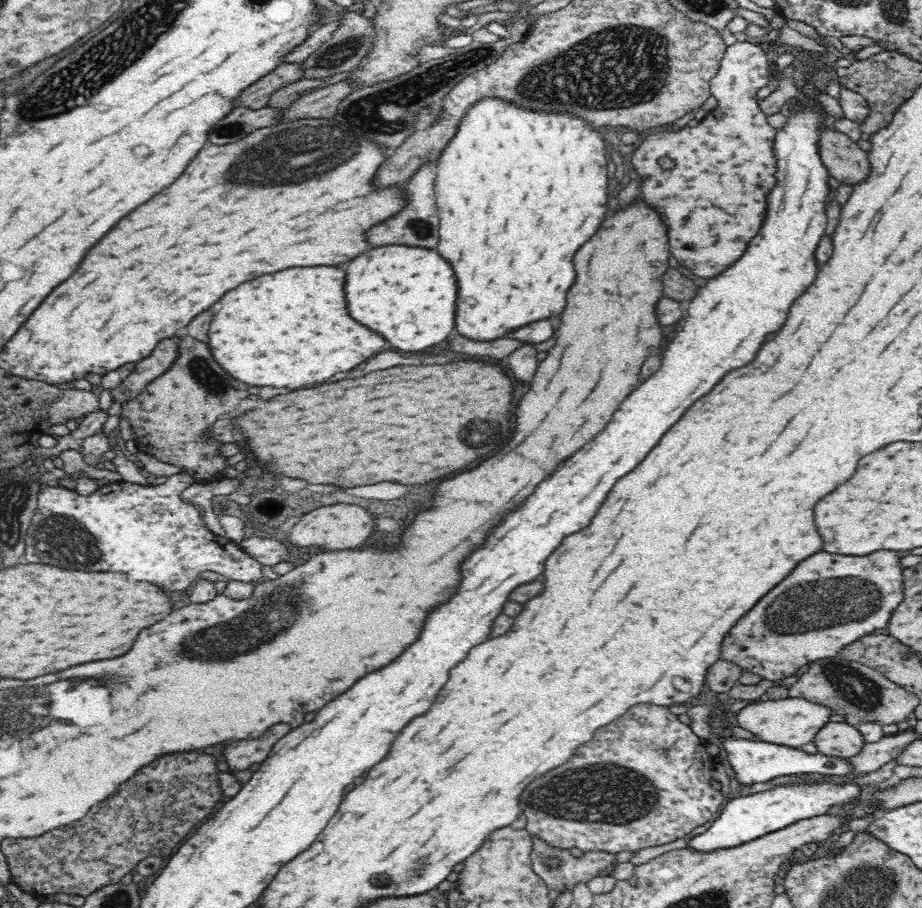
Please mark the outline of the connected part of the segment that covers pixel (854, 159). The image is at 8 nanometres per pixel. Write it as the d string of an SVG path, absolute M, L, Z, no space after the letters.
M825 125L819 132L819 155L829 175L852 188L871 173L867 152L844 132Z

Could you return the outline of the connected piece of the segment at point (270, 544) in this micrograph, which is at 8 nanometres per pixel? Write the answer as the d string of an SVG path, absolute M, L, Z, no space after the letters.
M255 534L254 537L242 539L238 545L245 553L258 560L264 566L276 566L278 562L288 561L294 558L292 550L286 544L276 539L269 539Z

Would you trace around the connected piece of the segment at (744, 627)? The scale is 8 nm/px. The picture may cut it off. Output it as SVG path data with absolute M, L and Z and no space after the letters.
M880 550L862 558L818 552L800 562L783 581L769 590L756 606L732 626L723 638L719 658L737 664L744 673L776 681L792 677L808 662L837 656L844 646L872 634L873 630L887 626L891 612L899 606L904 596L903 570L900 558L892 550Z

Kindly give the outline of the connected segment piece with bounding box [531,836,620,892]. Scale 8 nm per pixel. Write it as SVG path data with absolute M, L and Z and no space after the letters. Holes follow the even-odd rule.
M532 836L532 854L531 854L531 865L534 872L545 882L548 890L560 890L572 891L575 884L578 882L588 882L591 881L596 876L600 876L600 871L605 868L611 868L608 873L613 871L614 867L617 867L620 863L614 862L614 853L604 852L603 850L590 850L590 852L584 852L582 857L574 857L568 850L562 848L556 848L555 846L550 846L546 844L543 840L540 840L537 836ZM548 856L553 856L559 860L559 865L557 867L546 867L544 863L544 858Z

